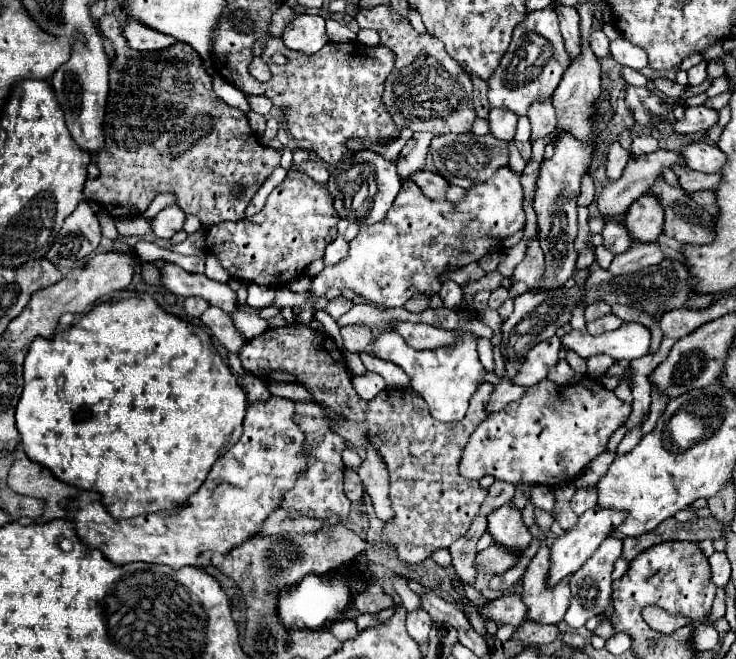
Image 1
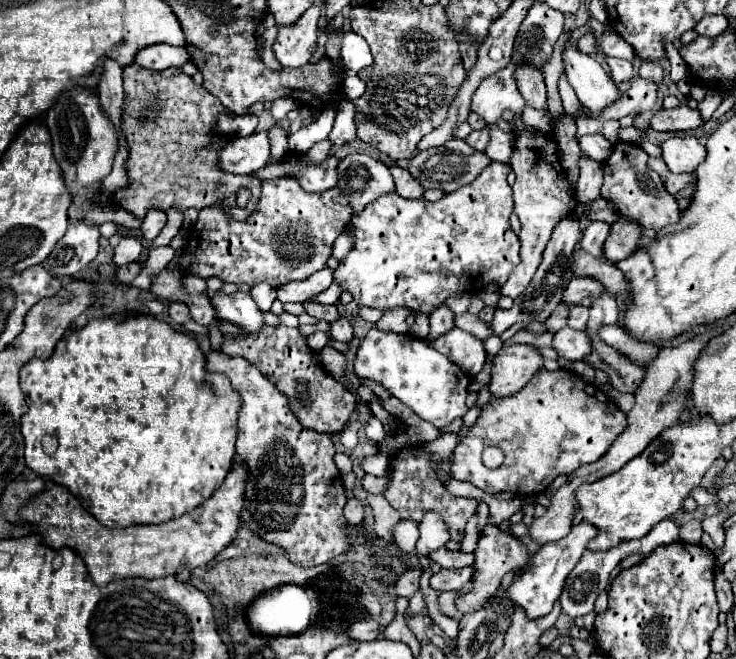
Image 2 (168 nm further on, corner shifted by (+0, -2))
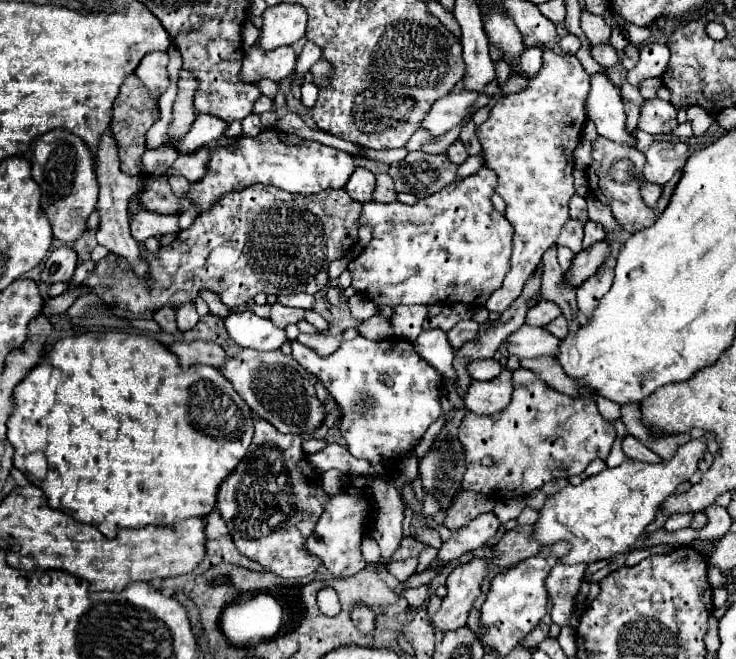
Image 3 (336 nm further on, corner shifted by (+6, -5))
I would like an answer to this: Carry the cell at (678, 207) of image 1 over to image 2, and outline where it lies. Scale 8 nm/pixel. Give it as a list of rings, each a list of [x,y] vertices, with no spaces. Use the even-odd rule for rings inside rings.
[[[615,143],[611,157],[603,163],[605,179],[601,187],[601,197],[613,201],[621,217],[631,219],[645,229],[653,227],[655,231],[661,231],[665,225],[679,221],[681,209],[677,207],[675,197],[665,193],[659,175],[647,167],[647,157],[649,155],[637,143]]]

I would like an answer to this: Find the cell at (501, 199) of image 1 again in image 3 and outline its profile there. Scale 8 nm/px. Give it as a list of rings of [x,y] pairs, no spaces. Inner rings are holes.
[[[483,166],[479,172],[463,178],[463,180],[457,180],[455,184],[443,188],[441,192],[433,194],[433,196],[427,196],[423,200],[419,200],[415,206],[407,206],[407,204],[401,204],[401,202],[391,202],[391,204],[383,204],[383,202],[365,202],[363,204],[363,210],[361,210],[361,216],[359,216],[359,226],[371,226],[373,228],[373,238],[371,242],[367,244],[367,248],[349,264],[349,272],[351,272],[351,286],[361,292],[363,296],[367,296],[375,306],[409,306],[409,304],[435,304],[435,302],[441,302],[441,304],[451,304],[451,302],[463,302],[463,304],[475,304],[475,306],[483,306],[489,296],[501,288],[503,284],[503,278],[505,274],[509,272],[509,256],[511,256],[511,240],[513,240],[513,228],[509,224],[509,220],[505,216],[501,216],[493,204],[491,204],[491,196],[495,194],[495,184],[497,184],[497,176],[495,172],[491,172],[491,168]]]

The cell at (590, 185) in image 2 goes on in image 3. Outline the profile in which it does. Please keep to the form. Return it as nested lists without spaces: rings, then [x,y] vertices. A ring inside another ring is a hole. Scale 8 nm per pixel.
[[[573,196],[571,202],[569,202],[569,208],[571,208],[571,218],[577,218],[577,220],[583,220],[587,222],[587,202],[583,196]]]

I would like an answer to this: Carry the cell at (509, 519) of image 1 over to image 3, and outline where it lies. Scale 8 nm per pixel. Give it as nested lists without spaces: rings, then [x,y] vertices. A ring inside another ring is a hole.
[[[475,558],[449,574],[445,584],[447,594],[443,596],[441,608],[433,618],[435,632],[455,630],[467,624],[467,616],[473,608],[473,602],[481,594],[481,582],[489,574],[487,562],[487,558]]]

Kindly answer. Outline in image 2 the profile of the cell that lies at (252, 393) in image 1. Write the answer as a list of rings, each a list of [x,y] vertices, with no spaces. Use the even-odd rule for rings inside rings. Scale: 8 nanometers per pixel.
[[[223,351],[205,353],[207,371],[223,373],[231,379],[231,385],[243,397],[243,409],[239,413],[239,437],[237,437],[237,453],[235,463],[247,467],[245,481],[245,505],[241,509],[241,521],[263,541],[281,547],[289,561],[301,567],[315,567],[331,561],[333,557],[349,551],[349,541],[345,537],[345,487],[341,483],[341,473],[333,463],[335,447],[325,433],[315,433],[313,429],[301,427],[297,417],[289,413],[289,401],[285,401],[283,393],[277,393],[265,377],[261,377],[259,369],[249,365],[243,357],[231,357]]]

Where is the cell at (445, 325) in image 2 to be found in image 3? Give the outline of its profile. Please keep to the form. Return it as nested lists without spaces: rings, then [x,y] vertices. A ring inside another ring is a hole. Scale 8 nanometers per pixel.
[[[441,328],[423,330],[413,346],[421,358],[425,358],[431,366],[435,366],[443,374],[445,380],[455,382],[455,368],[453,368],[455,350],[447,340],[445,330]]]

